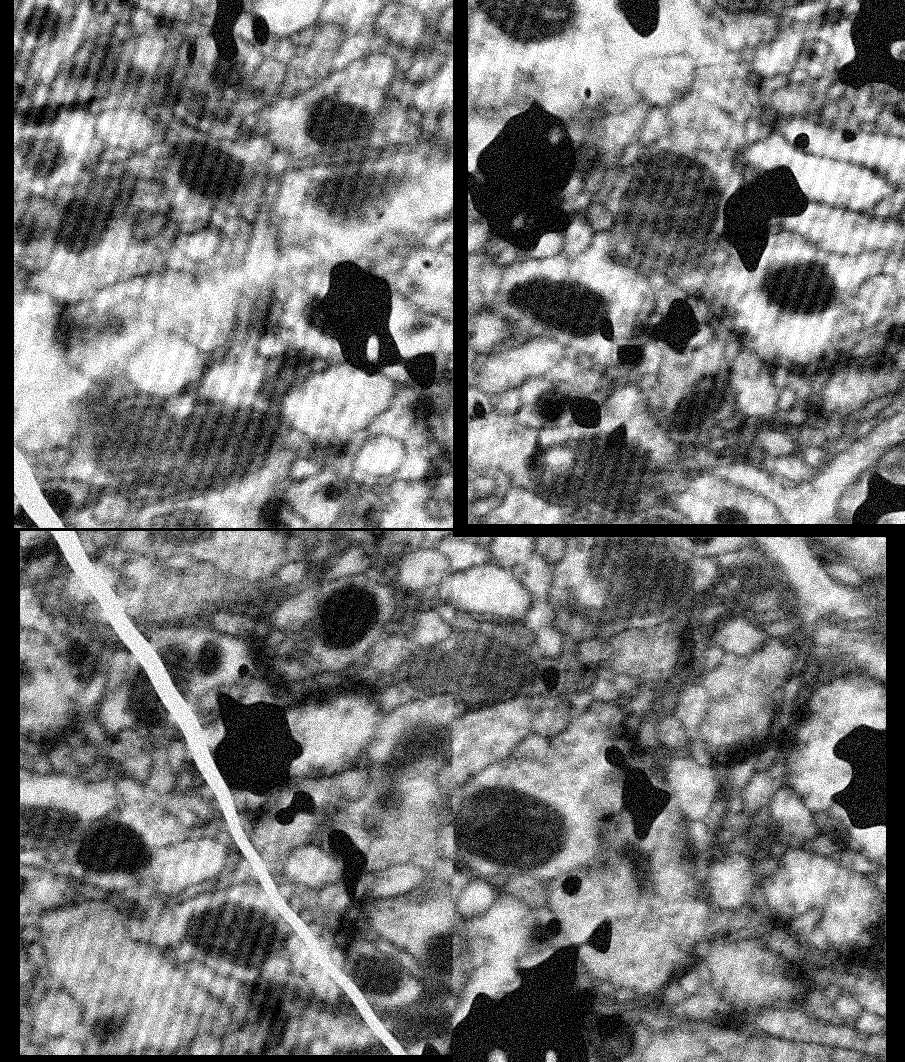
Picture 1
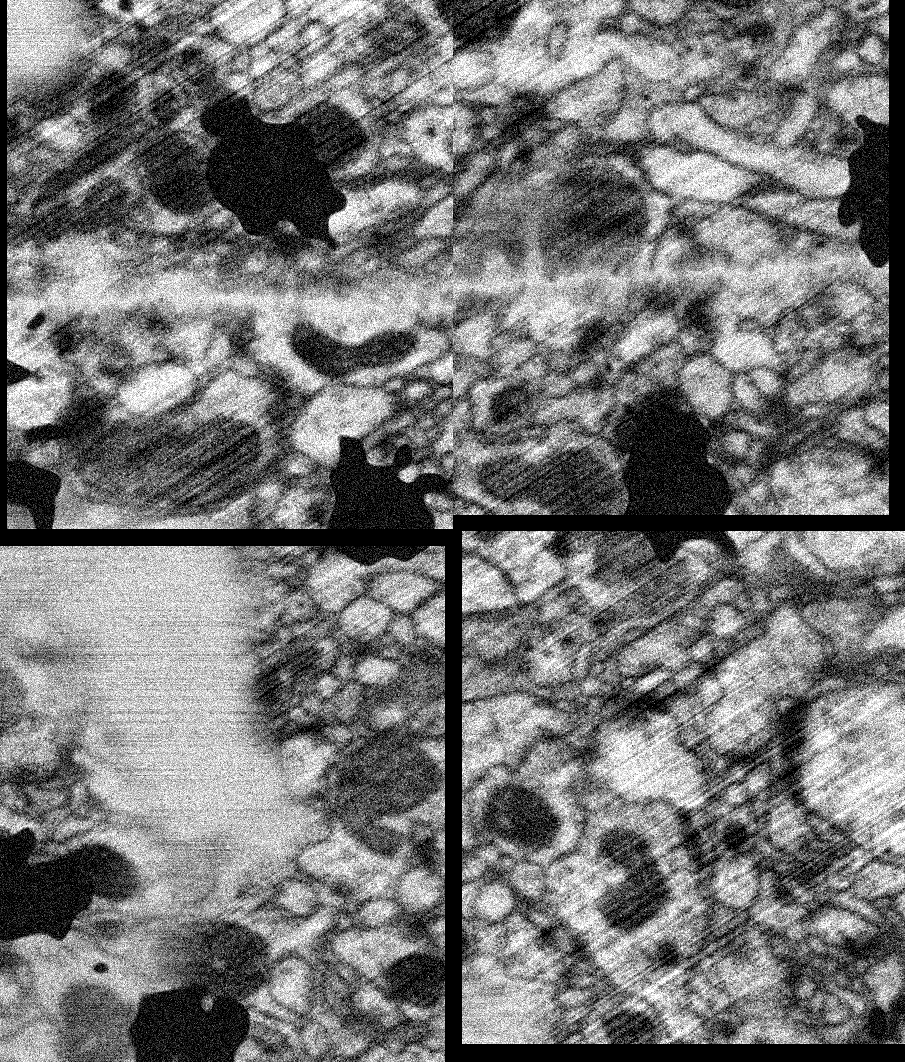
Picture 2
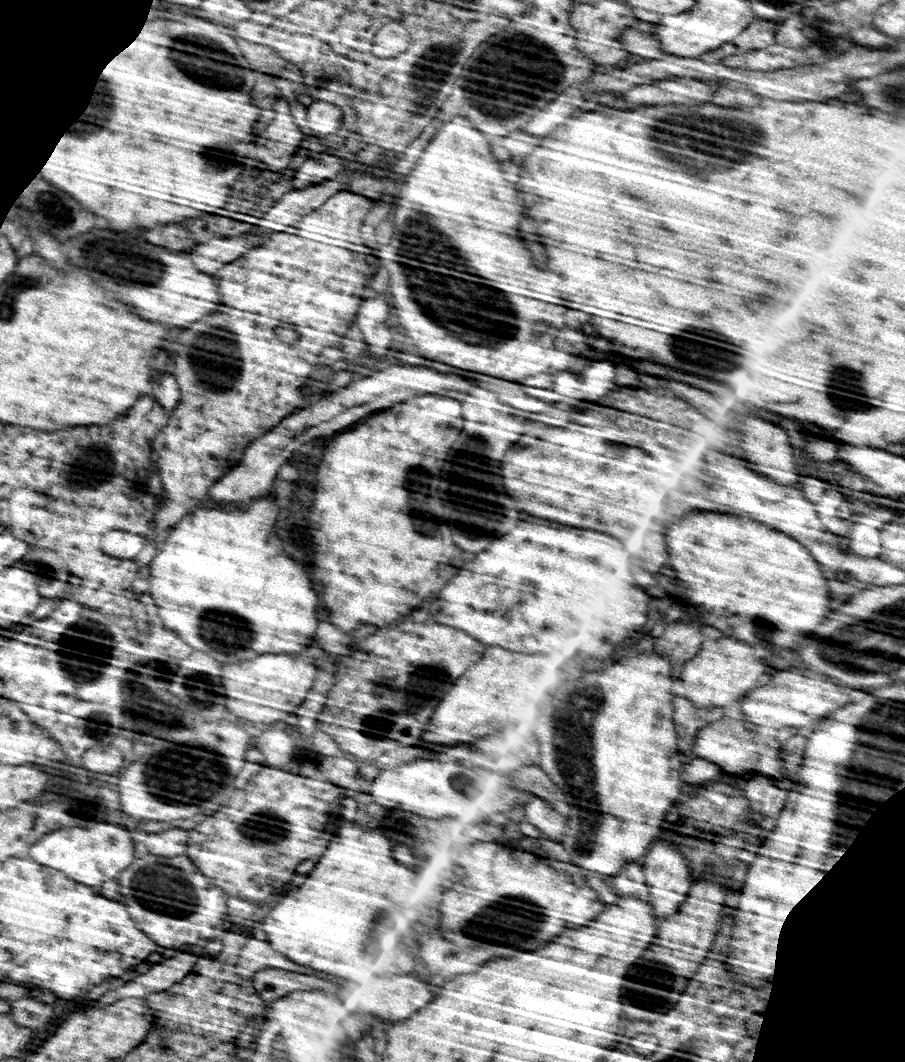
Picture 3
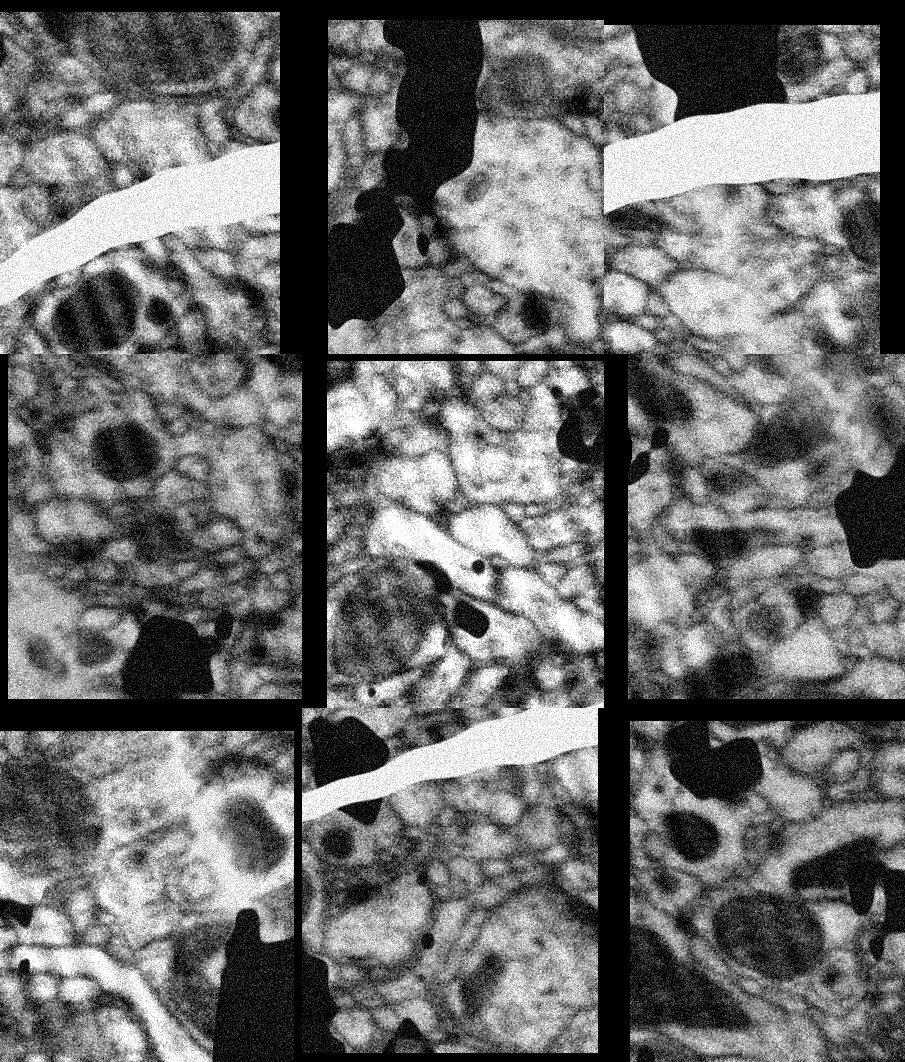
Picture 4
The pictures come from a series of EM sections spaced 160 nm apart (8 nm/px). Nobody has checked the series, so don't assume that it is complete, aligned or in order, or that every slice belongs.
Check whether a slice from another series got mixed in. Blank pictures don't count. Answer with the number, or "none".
3

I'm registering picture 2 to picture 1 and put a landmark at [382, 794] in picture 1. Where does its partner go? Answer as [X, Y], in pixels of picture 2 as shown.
[347, 829]

